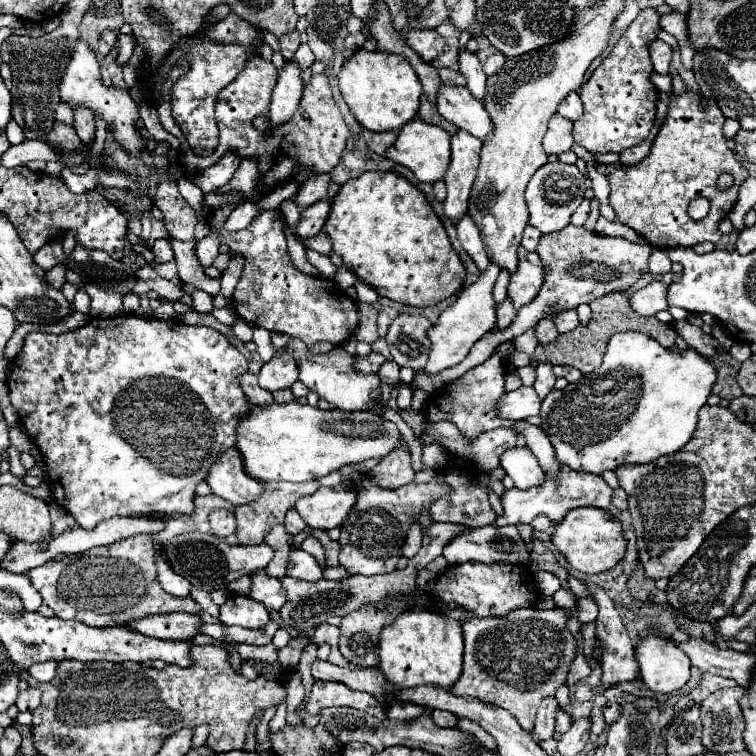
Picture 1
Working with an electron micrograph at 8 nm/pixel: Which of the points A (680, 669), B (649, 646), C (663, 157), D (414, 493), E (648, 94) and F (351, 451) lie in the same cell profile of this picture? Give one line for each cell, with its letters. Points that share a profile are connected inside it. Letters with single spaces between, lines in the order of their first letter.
A B
C
D
E
F

